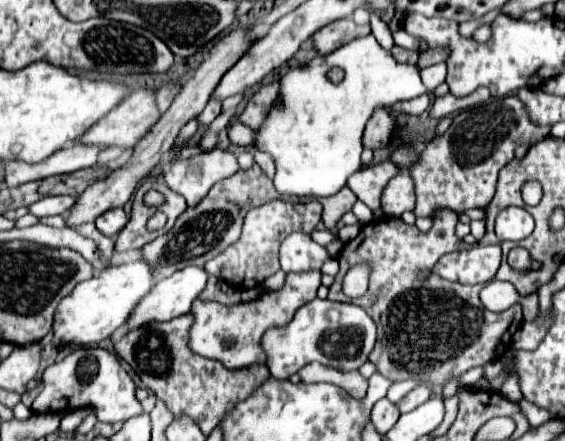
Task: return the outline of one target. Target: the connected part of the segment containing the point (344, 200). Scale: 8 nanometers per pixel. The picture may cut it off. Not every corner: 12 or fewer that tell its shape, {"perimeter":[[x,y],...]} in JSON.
{"perimeter":[[349,187],[337,195],[317,199],[323,205],[323,223],[335,231],[343,213],[357,197]]}

